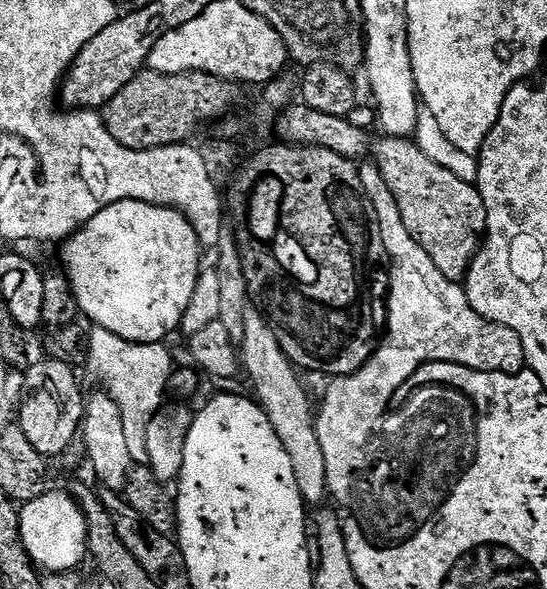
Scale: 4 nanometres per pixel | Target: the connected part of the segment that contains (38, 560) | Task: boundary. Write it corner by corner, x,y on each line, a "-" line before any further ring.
48,489
41,497
22,504
19,536
32,563
47,573
76,570
80,566
78,563
88,558
85,517
79,504
66,490

